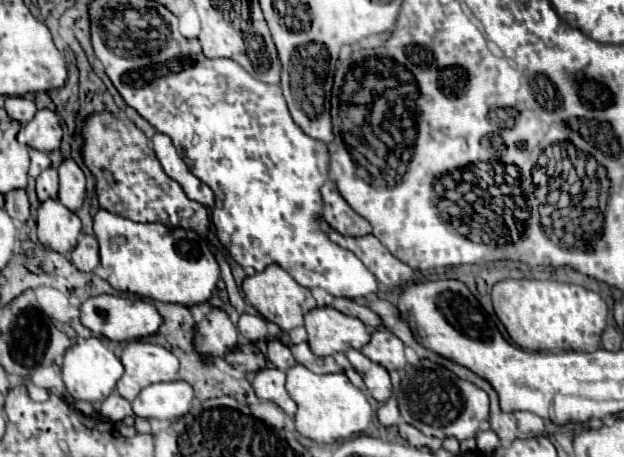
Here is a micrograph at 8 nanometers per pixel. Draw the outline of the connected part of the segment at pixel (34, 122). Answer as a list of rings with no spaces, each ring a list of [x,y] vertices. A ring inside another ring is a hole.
[[[49,109],[37,111],[37,115],[27,125],[23,125],[23,129],[17,135],[17,139],[21,143],[25,143],[37,151],[43,151],[43,153],[59,149],[61,137],[63,137],[61,121]]]

